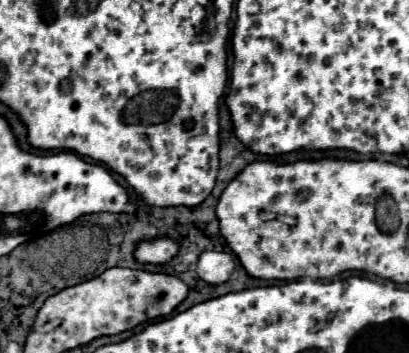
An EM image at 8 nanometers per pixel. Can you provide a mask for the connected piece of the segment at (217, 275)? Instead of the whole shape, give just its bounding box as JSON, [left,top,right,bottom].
[198,252,236,284]

